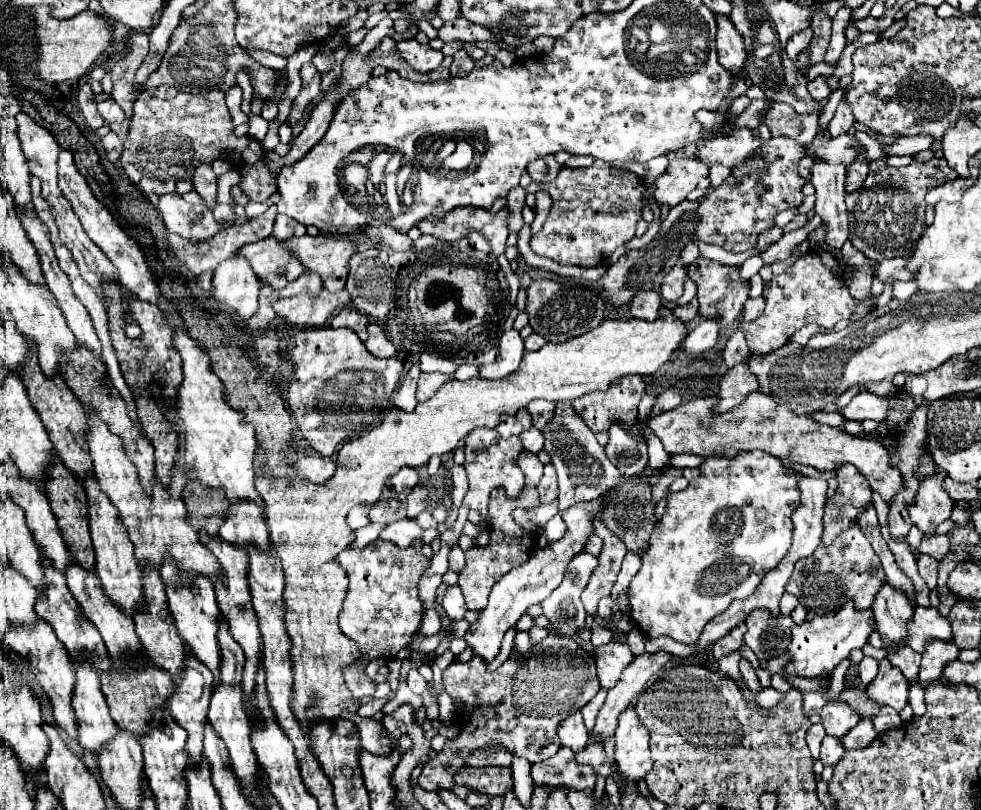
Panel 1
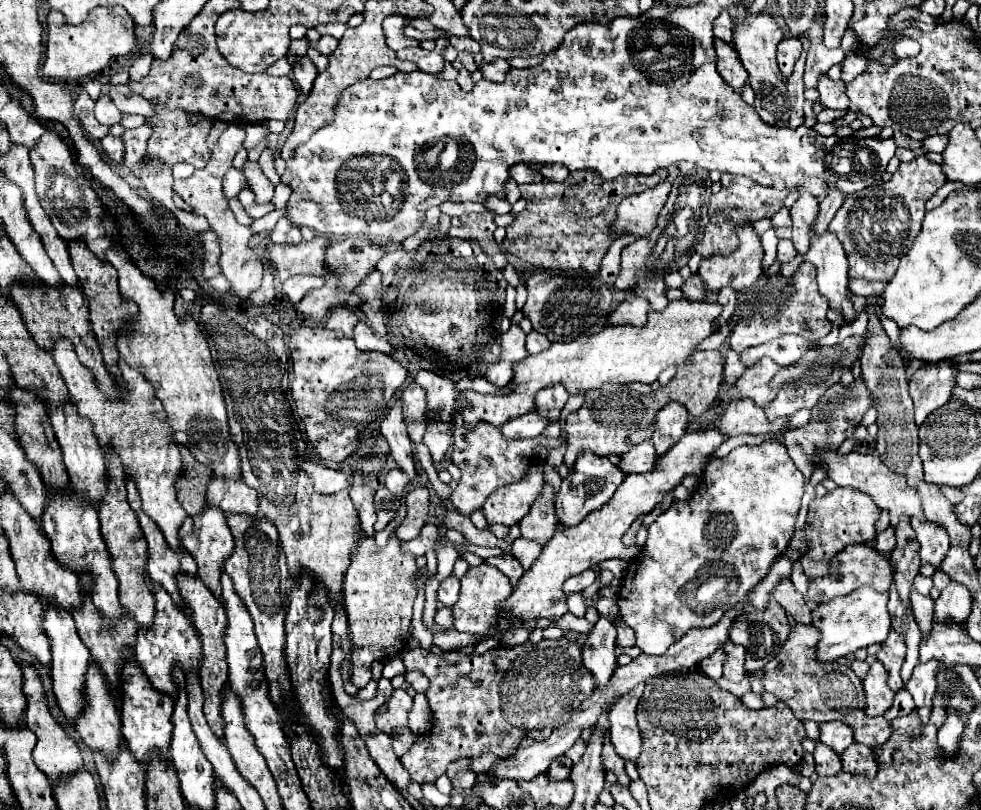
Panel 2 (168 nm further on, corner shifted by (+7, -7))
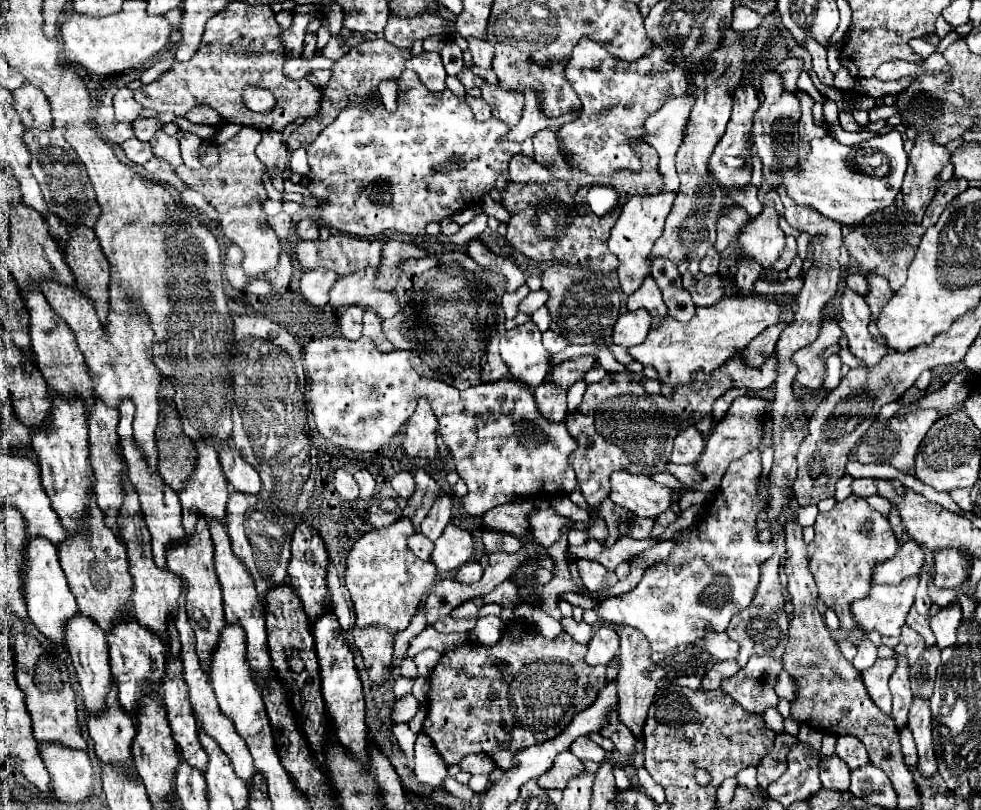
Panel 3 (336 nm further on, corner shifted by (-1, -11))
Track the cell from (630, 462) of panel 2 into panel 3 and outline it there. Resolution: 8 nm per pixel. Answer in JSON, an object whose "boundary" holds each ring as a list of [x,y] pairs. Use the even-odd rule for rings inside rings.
{"boundary":[[[668,463],[666,471],[672,473],[674,477],[678,477],[686,485],[696,485],[702,481],[702,473],[694,465],[672,465],[672,463]]]}

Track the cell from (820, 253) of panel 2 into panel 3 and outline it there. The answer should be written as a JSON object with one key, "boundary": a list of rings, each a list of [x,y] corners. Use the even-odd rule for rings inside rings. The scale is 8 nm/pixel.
{"boundary":[[[844,287],[840,297],[840,315],[840,329],[846,333],[850,353],[862,361],[864,369],[876,367],[888,355],[888,347],[884,341],[874,339],[868,331],[870,311],[864,297]]]}

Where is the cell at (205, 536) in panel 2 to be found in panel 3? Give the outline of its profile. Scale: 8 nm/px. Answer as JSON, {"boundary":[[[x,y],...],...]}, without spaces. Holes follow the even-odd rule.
{"boundary":[[[200,439],[194,441],[194,447],[198,451],[196,457],[196,469],[192,471],[192,477],[188,477],[188,485],[184,485],[184,489],[178,493],[180,503],[182,503],[182,525],[186,529],[188,535],[194,533],[194,525],[196,521],[206,515],[208,519],[218,519],[220,523],[224,523],[226,517],[226,503],[228,503],[228,481],[224,477],[224,471],[220,469],[220,461],[218,461],[218,453],[212,447],[212,443]]]}

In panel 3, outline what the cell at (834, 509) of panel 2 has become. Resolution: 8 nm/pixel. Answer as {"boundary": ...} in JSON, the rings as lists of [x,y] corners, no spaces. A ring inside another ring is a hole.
{"boundary":[[[850,495],[848,499],[836,503],[830,511],[820,513],[816,519],[816,537],[814,537],[814,555],[810,557],[810,571],[816,579],[818,593],[824,603],[836,611],[840,619],[840,629],[856,631],[856,621],[852,621],[850,605],[852,601],[864,599],[872,587],[872,569],[880,561],[894,557],[900,543],[892,533],[886,517],[874,511],[866,499]]]}

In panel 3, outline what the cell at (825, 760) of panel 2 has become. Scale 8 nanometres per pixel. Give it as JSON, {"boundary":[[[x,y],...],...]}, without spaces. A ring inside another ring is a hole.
{"boundary":[[[830,755],[824,757],[820,763],[820,779],[826,789],[836,789],[836,791],[848,791],[850,787],[850,769],[840,761],[840,757]]]}

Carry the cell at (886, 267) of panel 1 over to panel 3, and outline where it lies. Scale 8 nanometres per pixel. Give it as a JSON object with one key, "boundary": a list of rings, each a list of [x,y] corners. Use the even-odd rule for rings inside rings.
{"boundary":[[[850,273],[850,275],[846,277],[846,285],[848,285],[854,293],[860,293],[860,295],[866,295],[866,293],[868,293],[868,283],[866,283],[864,275],[860,275],[860,273]]]}

